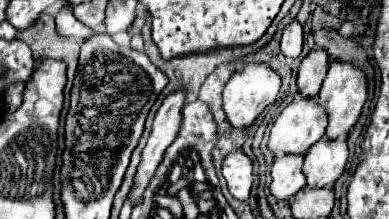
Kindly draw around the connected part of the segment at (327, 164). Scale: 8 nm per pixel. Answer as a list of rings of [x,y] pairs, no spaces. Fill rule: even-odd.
[[[320,138],[304,156],[304,174],[308,186],[332,186],[344,172],[348,162],[346,140]]]

